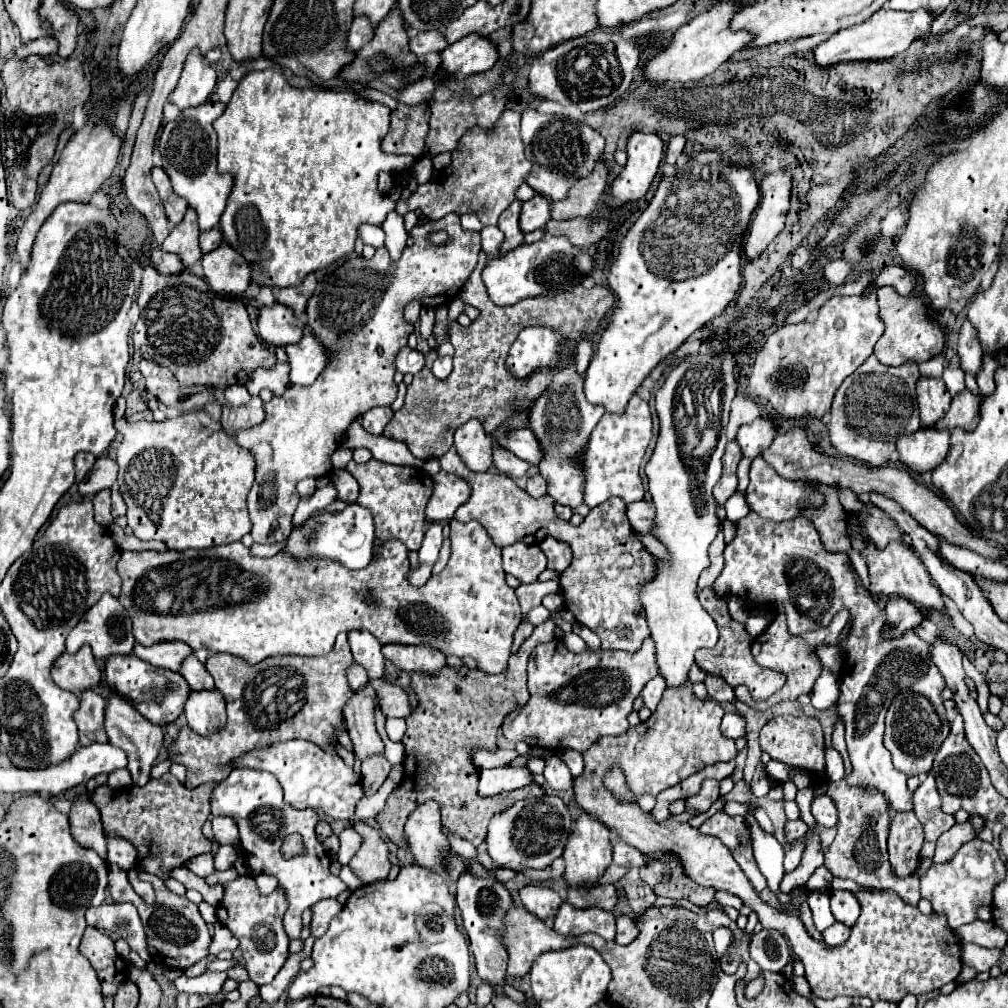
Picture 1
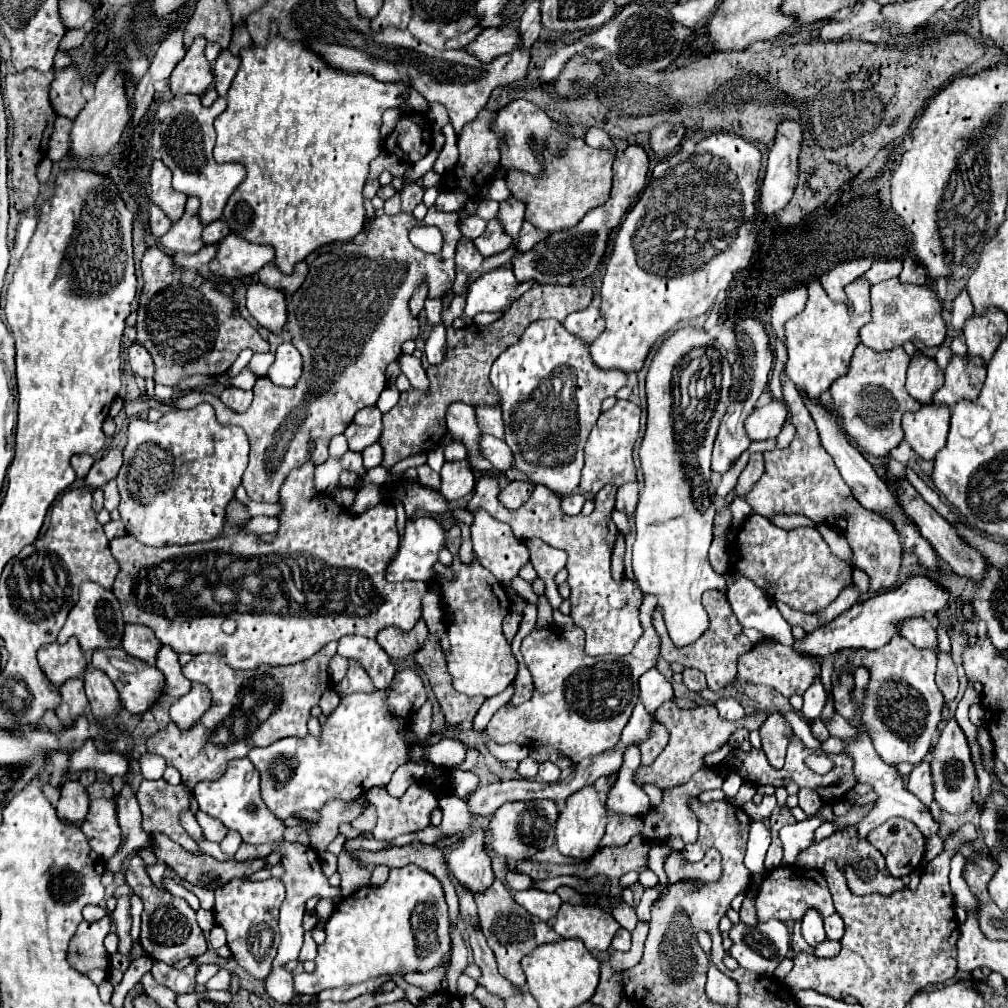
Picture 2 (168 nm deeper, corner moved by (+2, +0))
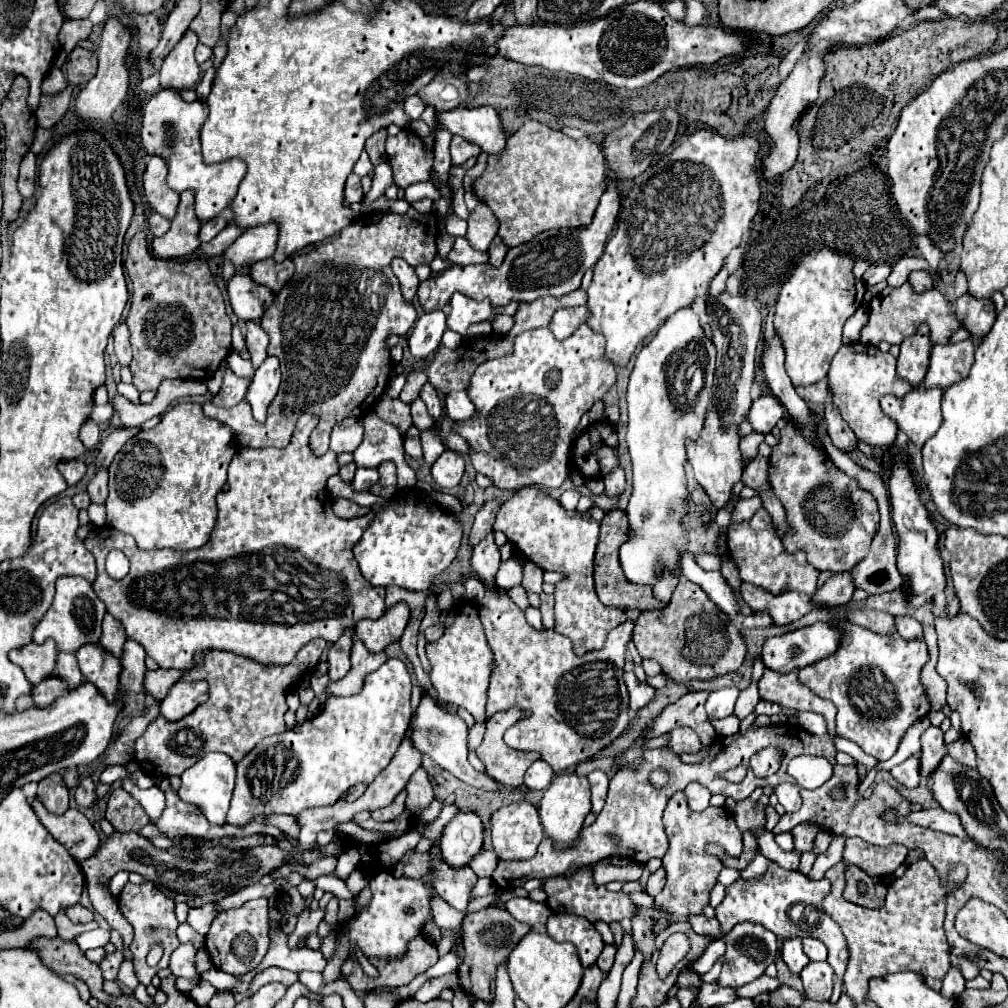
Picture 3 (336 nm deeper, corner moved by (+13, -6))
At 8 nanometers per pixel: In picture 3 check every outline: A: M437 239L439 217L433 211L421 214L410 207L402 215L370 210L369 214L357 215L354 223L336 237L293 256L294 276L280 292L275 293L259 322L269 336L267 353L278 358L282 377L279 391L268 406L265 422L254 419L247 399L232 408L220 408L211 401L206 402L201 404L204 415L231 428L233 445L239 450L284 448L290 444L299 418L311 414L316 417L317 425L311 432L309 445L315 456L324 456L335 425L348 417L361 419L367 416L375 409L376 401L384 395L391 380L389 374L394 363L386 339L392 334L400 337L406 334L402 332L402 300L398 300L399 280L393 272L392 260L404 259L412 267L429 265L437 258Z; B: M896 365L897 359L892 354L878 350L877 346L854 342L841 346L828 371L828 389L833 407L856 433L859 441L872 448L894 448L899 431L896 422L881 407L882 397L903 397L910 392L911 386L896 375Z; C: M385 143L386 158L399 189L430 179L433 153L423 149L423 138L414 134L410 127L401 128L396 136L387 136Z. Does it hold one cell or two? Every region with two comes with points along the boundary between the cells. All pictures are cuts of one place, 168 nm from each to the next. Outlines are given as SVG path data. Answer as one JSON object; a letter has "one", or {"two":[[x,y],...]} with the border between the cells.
{"A":"one","B":"one","C":"one"}

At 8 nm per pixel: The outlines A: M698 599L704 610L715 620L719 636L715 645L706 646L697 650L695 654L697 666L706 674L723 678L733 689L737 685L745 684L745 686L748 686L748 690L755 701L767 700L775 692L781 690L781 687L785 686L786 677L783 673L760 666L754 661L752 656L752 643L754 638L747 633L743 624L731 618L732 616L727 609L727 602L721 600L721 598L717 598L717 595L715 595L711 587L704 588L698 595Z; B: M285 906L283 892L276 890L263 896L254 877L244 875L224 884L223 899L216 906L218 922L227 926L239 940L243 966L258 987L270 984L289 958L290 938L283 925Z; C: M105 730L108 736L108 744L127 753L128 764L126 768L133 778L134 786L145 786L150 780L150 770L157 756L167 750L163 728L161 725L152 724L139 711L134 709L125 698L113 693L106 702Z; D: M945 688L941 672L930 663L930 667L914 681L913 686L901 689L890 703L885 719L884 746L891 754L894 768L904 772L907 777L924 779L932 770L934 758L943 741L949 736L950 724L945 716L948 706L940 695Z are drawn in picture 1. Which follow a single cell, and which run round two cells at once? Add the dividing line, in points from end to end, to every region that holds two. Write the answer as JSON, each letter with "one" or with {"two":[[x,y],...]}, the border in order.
{"A":"one","B":"one","C":"one","D":"one"}

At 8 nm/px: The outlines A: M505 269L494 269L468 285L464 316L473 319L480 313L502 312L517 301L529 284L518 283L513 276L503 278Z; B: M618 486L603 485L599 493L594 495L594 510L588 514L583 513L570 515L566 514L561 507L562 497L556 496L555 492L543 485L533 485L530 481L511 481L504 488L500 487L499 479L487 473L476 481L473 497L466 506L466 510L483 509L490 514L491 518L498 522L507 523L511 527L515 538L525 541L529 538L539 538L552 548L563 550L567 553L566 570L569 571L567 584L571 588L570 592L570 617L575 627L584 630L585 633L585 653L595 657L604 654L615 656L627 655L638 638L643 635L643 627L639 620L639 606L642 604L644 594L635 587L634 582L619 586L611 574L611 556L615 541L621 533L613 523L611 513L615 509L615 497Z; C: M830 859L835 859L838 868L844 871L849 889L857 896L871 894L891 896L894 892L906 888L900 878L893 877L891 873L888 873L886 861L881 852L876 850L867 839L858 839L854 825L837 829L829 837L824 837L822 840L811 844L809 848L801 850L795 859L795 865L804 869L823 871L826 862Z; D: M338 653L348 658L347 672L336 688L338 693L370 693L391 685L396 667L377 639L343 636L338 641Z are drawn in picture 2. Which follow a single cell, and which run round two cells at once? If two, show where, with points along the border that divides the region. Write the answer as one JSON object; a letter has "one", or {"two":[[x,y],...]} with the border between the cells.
{"A":"one","B":{"two":[[534,485],[526,500],[514,509],[508,509],[498,501],[497,495],[501,488]]},"C":"one","D":{"two":[[348,659],[353,658],[359,663],[376,688]]}}

